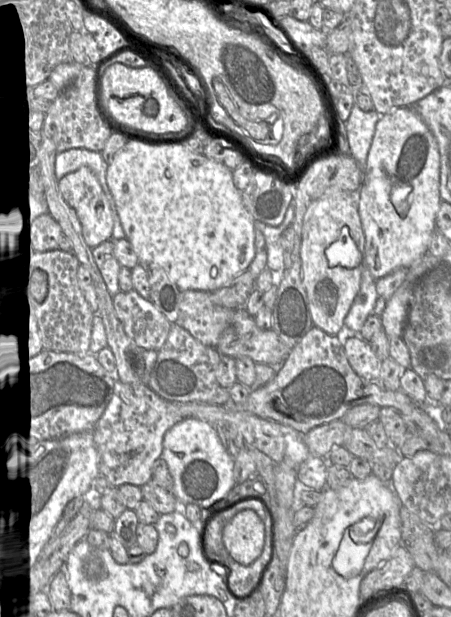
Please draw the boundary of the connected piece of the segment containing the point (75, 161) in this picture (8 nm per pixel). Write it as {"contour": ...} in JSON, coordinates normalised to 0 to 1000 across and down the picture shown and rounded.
{"contour":[[[162,240],[126,248],[120,269],[124,293],[131,295],[144,284],[166,279],[180,271],[195,271],[208,279],[239,323],[246,342],[259,342],[251,316],[235,293],[239,266],[222,246]]]}

